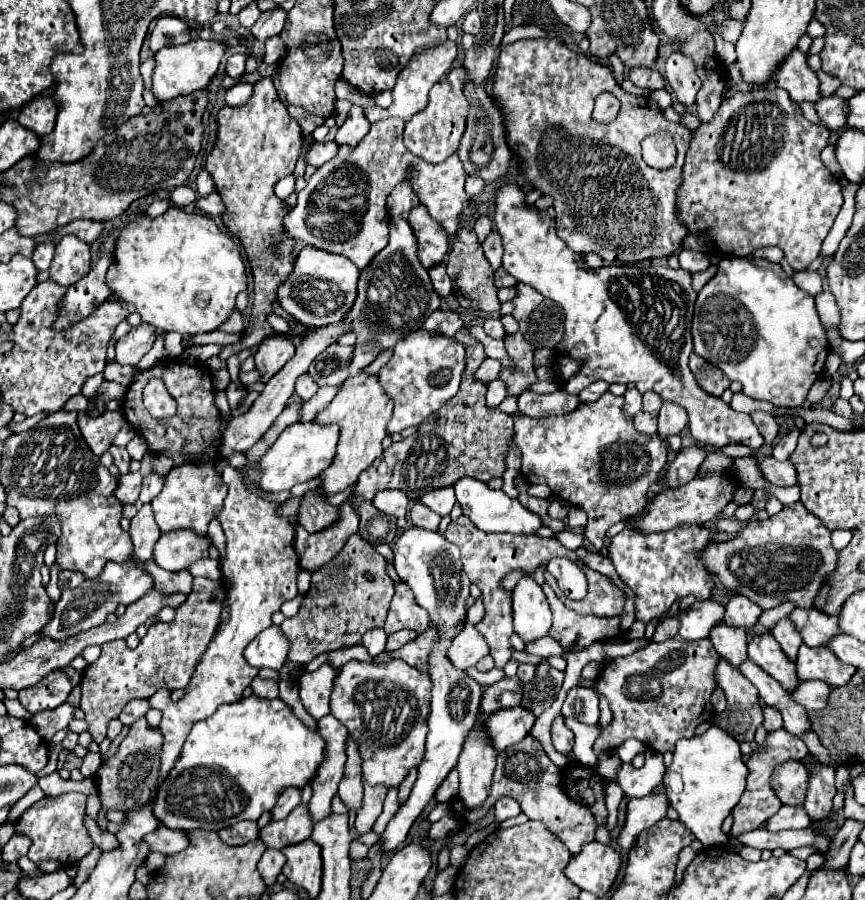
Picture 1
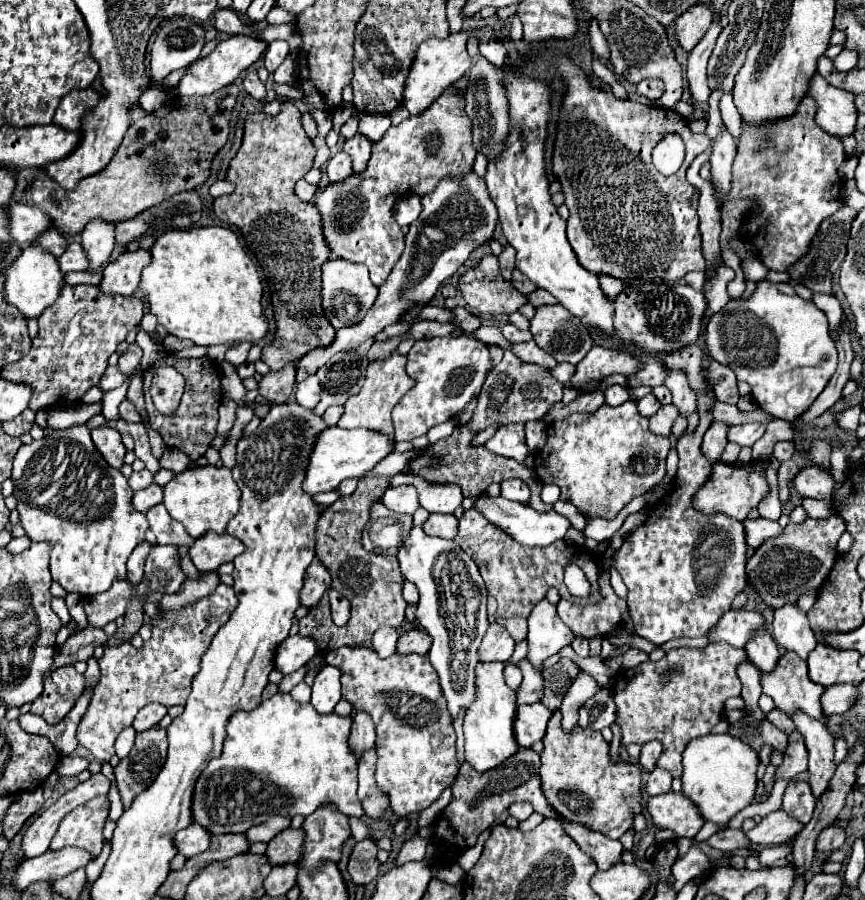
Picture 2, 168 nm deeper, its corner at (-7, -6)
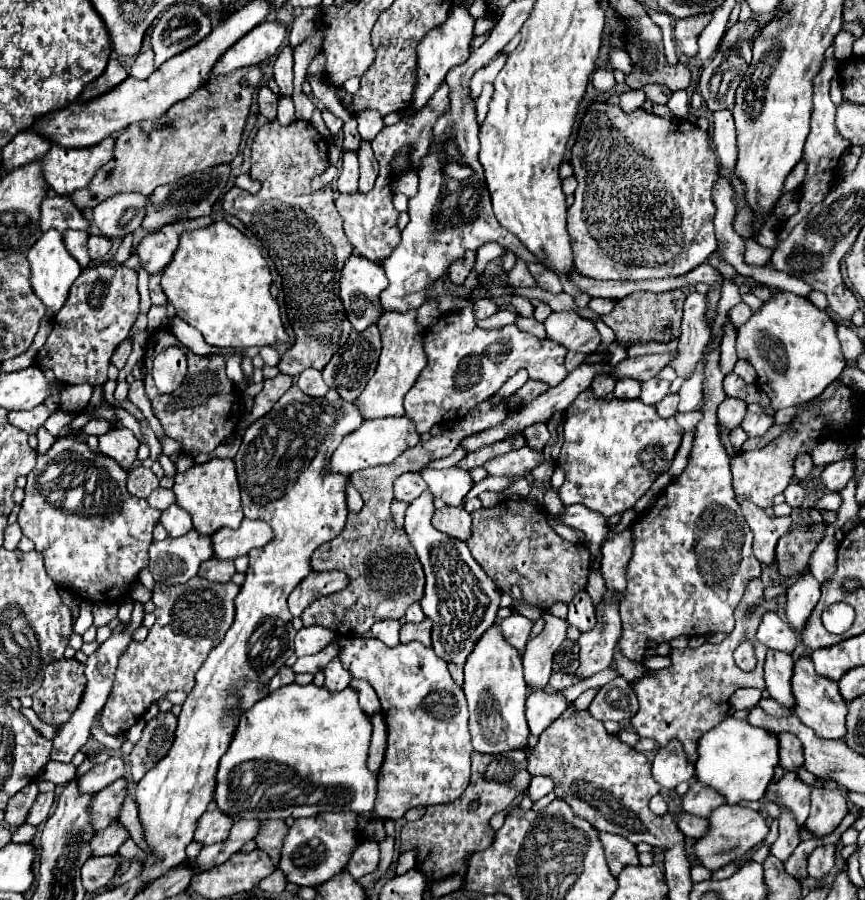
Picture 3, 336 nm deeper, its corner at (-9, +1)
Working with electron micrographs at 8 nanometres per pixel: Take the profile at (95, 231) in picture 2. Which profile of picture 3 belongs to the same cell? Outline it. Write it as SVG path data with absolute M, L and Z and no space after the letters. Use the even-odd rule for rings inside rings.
M116 194L94 208L94 226L106 238L122 238L140 228L146 216L146 204L150 196L144 194Z

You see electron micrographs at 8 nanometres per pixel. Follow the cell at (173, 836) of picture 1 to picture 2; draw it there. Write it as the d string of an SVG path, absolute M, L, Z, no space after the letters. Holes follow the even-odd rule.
M188 825L184 831L176 833L174 839L178 853L184 855L186 859L204 853L208 849L208 843L210 843L210 833L200 825Z

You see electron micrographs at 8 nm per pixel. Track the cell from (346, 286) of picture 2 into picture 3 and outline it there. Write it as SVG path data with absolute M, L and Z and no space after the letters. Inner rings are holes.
M352 254L342 268L340 298L354 330L362 332L376 324L382 314L380 292L388 286L380 264Z

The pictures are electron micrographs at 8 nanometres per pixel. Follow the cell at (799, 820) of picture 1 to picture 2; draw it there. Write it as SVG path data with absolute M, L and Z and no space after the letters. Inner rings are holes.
M774 811L768 813L752 831L746 833L746 837L754 843L754 845L764 845L764 847L774 847L774 845L782 845L786 843L790 837L798 835L800 829L804 825L800 825L800 821L788 817L788 813Z

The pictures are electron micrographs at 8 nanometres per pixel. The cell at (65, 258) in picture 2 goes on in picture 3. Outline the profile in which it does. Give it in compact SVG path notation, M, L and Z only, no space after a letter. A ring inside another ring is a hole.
M92 234L90 240L88 240L88 252L90 252L90 258L92 260L102 260L106 258L106 254L110 252L110 246L112 246L112 240L102 236L102 234Z

